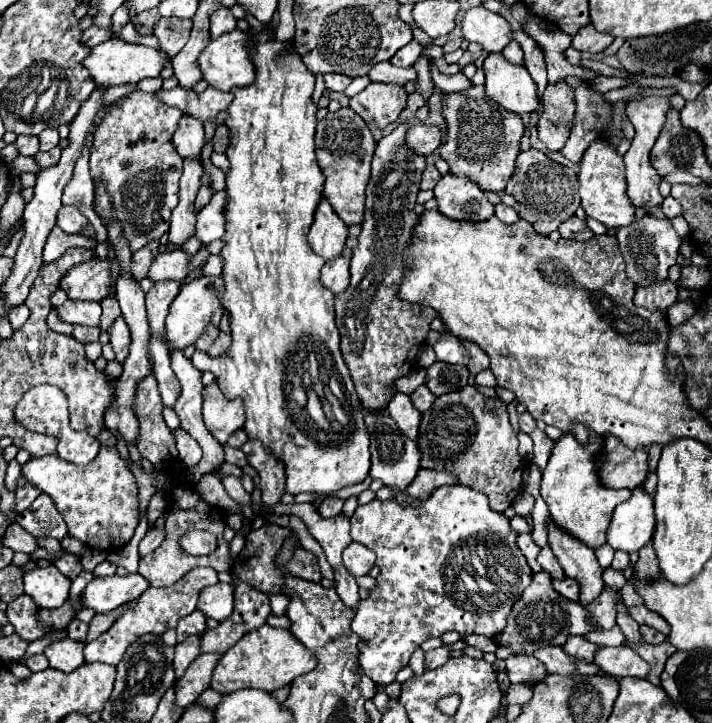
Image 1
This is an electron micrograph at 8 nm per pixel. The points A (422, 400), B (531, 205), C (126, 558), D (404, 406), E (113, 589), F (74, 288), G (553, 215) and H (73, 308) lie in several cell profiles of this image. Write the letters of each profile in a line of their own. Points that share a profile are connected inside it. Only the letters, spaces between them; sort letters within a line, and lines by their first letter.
A
B G
C
D
E
F
H

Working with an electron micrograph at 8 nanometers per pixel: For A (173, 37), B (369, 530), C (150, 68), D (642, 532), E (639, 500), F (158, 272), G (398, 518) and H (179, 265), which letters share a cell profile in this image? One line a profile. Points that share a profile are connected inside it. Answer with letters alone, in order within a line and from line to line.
A
B G
C
D E
F H

